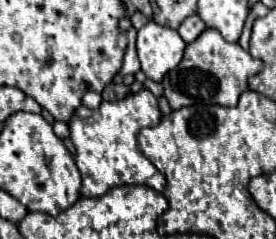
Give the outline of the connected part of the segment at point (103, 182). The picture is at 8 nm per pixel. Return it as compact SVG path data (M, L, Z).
M139 90L117 102L101 102L97 110L81 106L69 120L71 142L75 144L75 162L83 178L81 196L97 198L113 186L141 184L157 192L165 188L165 176L143 156L137 146L137 134L145 126L157 126L161 112L157 98L149 90Z

